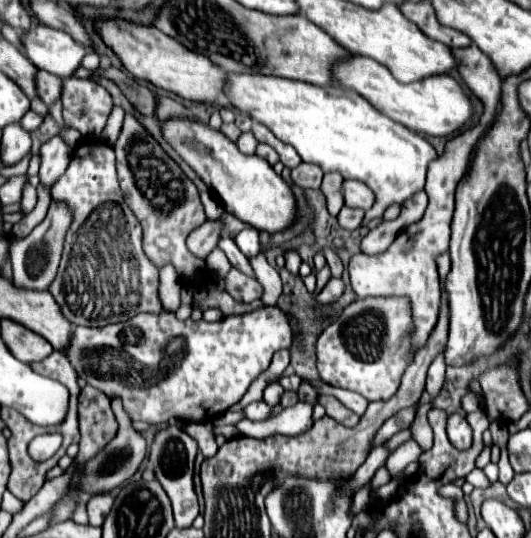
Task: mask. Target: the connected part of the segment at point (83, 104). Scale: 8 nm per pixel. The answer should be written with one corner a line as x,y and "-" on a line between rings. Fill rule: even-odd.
74,75
62,79
62,103
66,125
78,129
84,137
100,137
114,105
102,85

